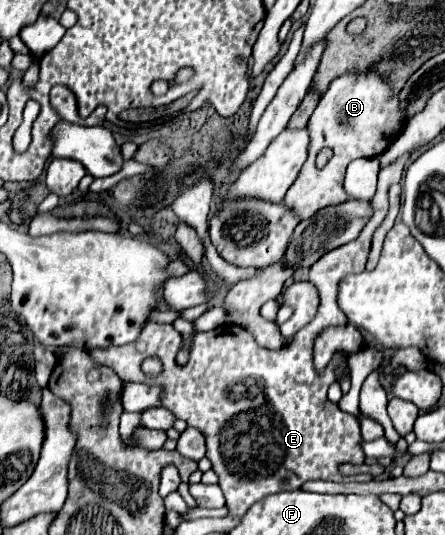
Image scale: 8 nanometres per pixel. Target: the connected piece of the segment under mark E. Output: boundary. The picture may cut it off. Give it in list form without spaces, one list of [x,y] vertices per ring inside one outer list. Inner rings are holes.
[[[412,152],[402,156],[400,160],[394,160],[386,168],[380,170],[378,176],[378,190],[372,198],[374,214],[370,222],[364,226],[360,236],[344,244],[340,248],[330,250],[322,258],[318,258],[308,274],[308,282],[312,282],[320,296],[320,308],[316,318],[306,324],[300,332],[296,332],[292,344],[286,344],[280,350],[268,350],[256,344],[256,340],[240,326],[236,324],[222,324],[210,332],[198,332],[192,342],[190,360],[186,366],[176,364],[176,352],[182,346],[182,336],[174,330],[172,324],[158,324],[158,322],[146,322],[142,328],[138,340],[124,344],[124,346],[110,346],[106,350],[94,348],[90,350],[90,356],[104,366],[110,366],[122,380],[126,382],[142,382],[142,384],[160,384],[164,386],[162,404],[176,414],[176,418],[184,420],[188,426],[198,428],[206,438],[206,458],[212,462],[212,470],[220,478],[220,488],[226,496],[226,504],[230,508],[232,516],[244,516],[246,510],[262,500],[264,496],[282,492],[282,490],[298,490],[308,480],[330,480],[330,482],[368,482],[372,476],[360,474],[360,476],[342,476],[340,464],[364,464],[364,452],[360,448],[362,436],[360,436],[360,424],[358,418],[342,412],[338,404],[330,402],[326,398],[328,386],[334,382],[334,368],[340,360],[332,360],[322,374],[316,374],[312,364],[312,344],[314,338],[326,328],[326,326],[346,326],[346,316],[336,304],[338,294],[338,282],[348,274],[358,274],[364,270],[368,252],[372,246],[372,236],[376,228],[384,222],[384,216],[388,214],[388,186],[400,182],[402,172],[406,168],[406,162]],[[146,358],[158,358],[162,362],[162,372],[158,376],[146,376],[142,372],[142,362]]]

